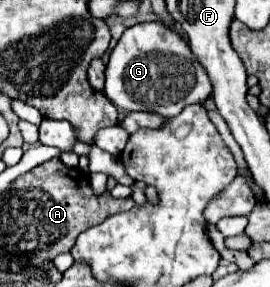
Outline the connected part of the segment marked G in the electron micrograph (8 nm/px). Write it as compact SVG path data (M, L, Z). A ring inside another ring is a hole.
M155 20L135 24L123 32L109 58L103 92L117 108L145 110L173 118L189 104L203 104L211 96L211 82L183 34Z

